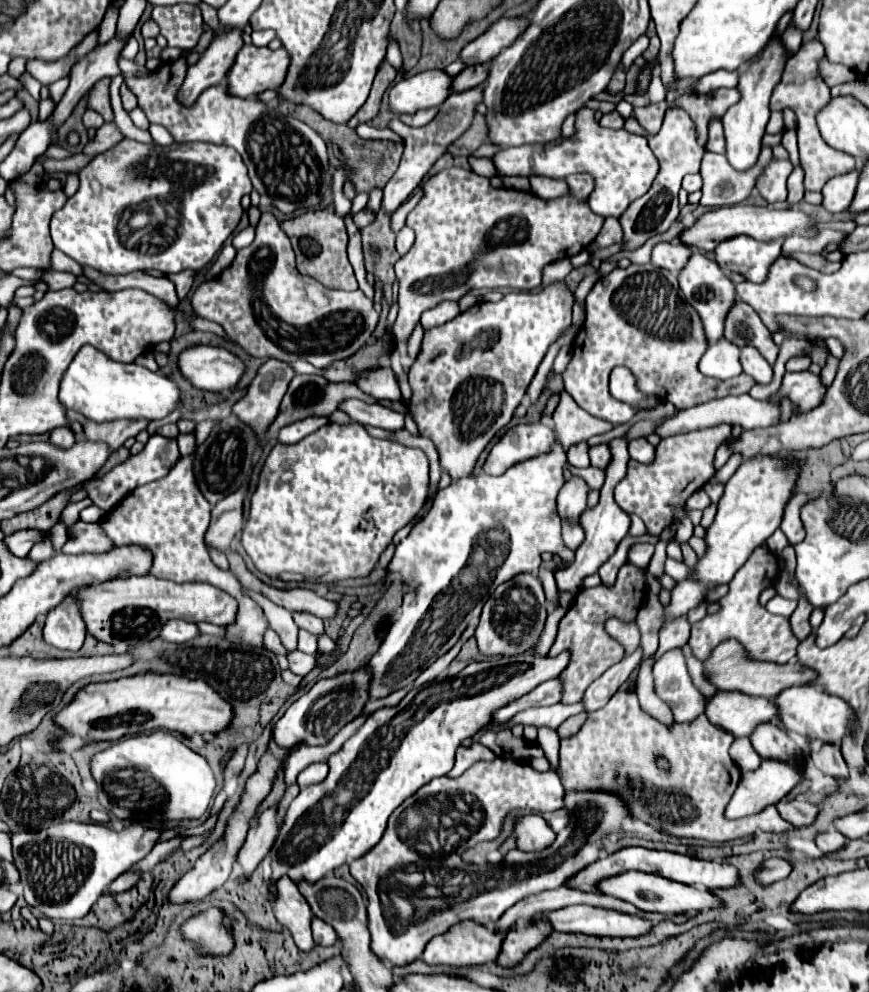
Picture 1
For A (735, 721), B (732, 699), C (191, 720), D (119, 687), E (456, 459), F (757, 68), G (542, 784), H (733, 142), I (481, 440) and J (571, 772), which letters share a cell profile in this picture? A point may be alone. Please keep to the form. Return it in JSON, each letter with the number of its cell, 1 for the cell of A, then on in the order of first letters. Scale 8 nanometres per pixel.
{"A":1,"B":1,"C":2,"D":2,"E":3,"F":4,"G":5,"H":4,"I":3,"J":6}

